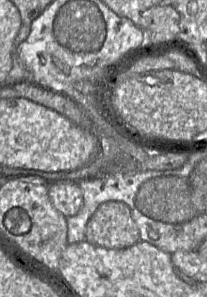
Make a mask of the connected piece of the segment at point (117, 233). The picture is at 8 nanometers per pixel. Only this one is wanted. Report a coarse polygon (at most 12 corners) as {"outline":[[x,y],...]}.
{"outline":[[102,203],[86,241],[124,249],[141,241],[128,205]]}

